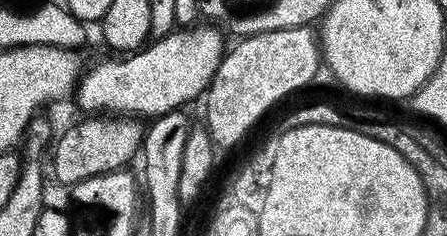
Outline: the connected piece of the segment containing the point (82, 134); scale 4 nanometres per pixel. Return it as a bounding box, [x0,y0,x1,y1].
[53,115,145,187]

